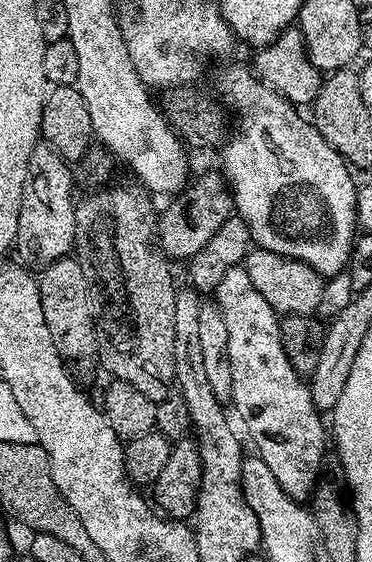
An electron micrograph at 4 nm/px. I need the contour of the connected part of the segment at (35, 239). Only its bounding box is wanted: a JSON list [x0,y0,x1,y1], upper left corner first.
[16,143,77,267]

